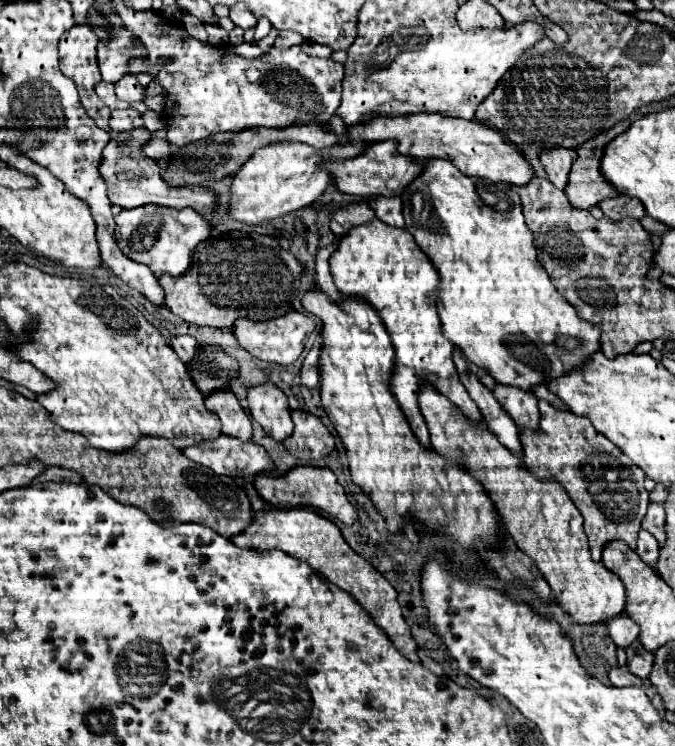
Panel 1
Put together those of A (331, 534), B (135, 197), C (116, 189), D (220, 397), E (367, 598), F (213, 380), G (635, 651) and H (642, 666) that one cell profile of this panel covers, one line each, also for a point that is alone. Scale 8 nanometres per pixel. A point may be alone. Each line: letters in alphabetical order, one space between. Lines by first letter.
A E
B C
D
F
G H

